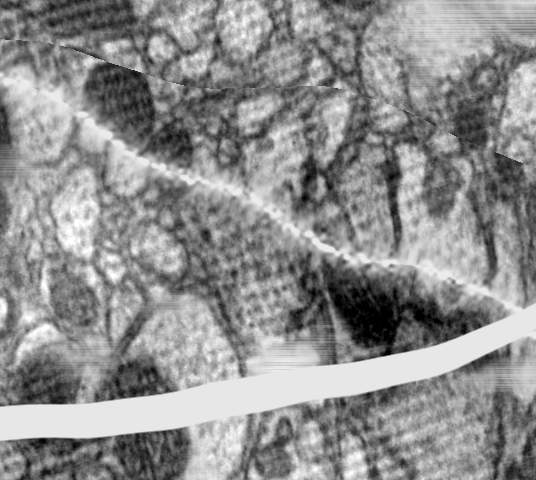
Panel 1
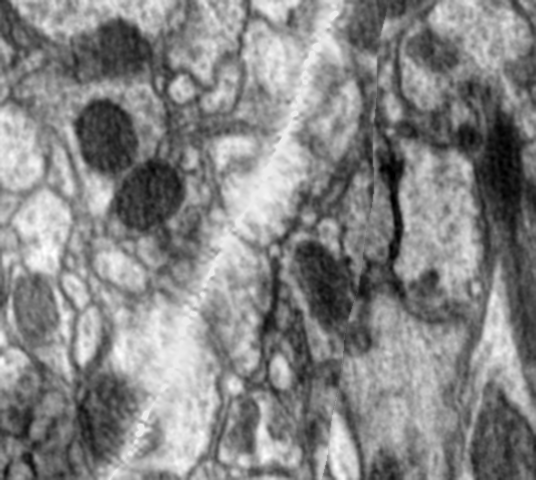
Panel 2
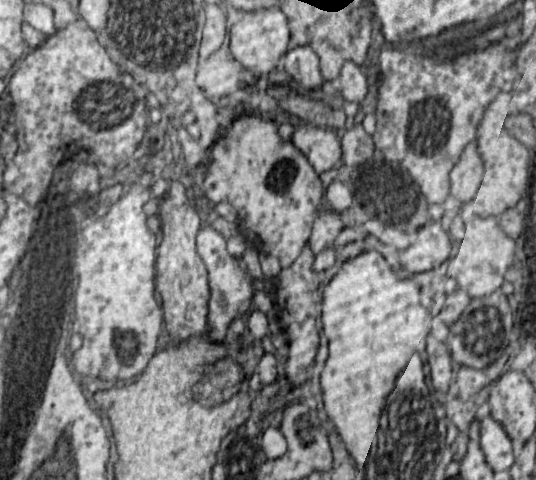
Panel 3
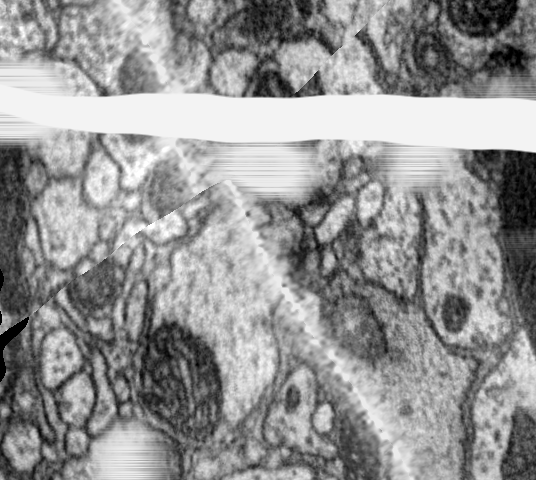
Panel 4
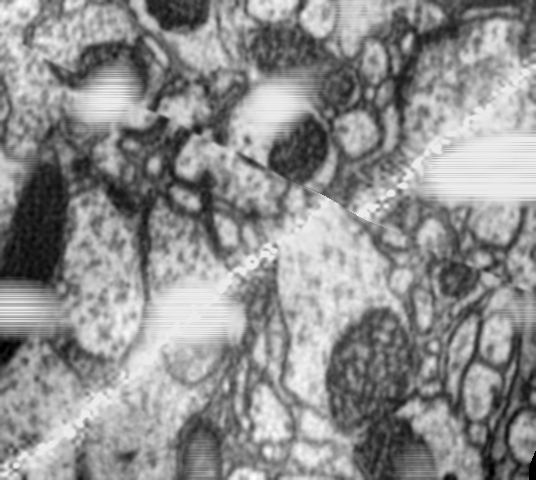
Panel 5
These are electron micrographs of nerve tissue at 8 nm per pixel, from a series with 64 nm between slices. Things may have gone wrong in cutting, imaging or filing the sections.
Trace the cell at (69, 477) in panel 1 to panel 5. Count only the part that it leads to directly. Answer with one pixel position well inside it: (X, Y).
(478, 432)

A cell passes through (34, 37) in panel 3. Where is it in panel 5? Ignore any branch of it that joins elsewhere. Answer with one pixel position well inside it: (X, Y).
(74, 3)

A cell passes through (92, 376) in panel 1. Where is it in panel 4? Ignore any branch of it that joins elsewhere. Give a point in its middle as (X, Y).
(76, 405)

